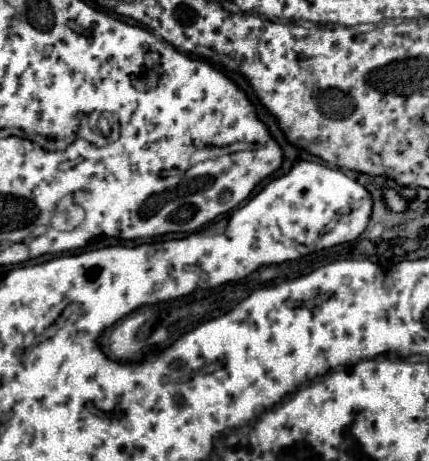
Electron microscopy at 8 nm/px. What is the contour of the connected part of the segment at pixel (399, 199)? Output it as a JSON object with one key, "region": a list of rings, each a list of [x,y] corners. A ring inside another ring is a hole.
{"region":[[[388,187],[382,189],[382,201],[388,207],[388,211],[392,211],[392,213],[404,213],[408,207],[404,197],[396,189],[388,189]]]}

